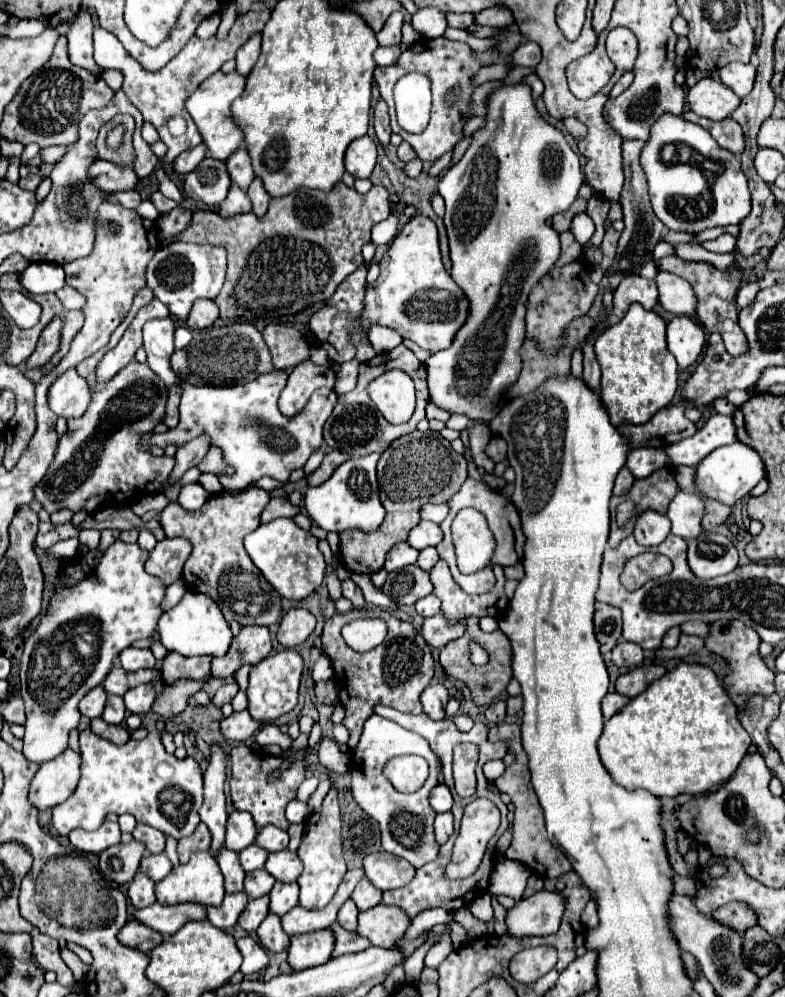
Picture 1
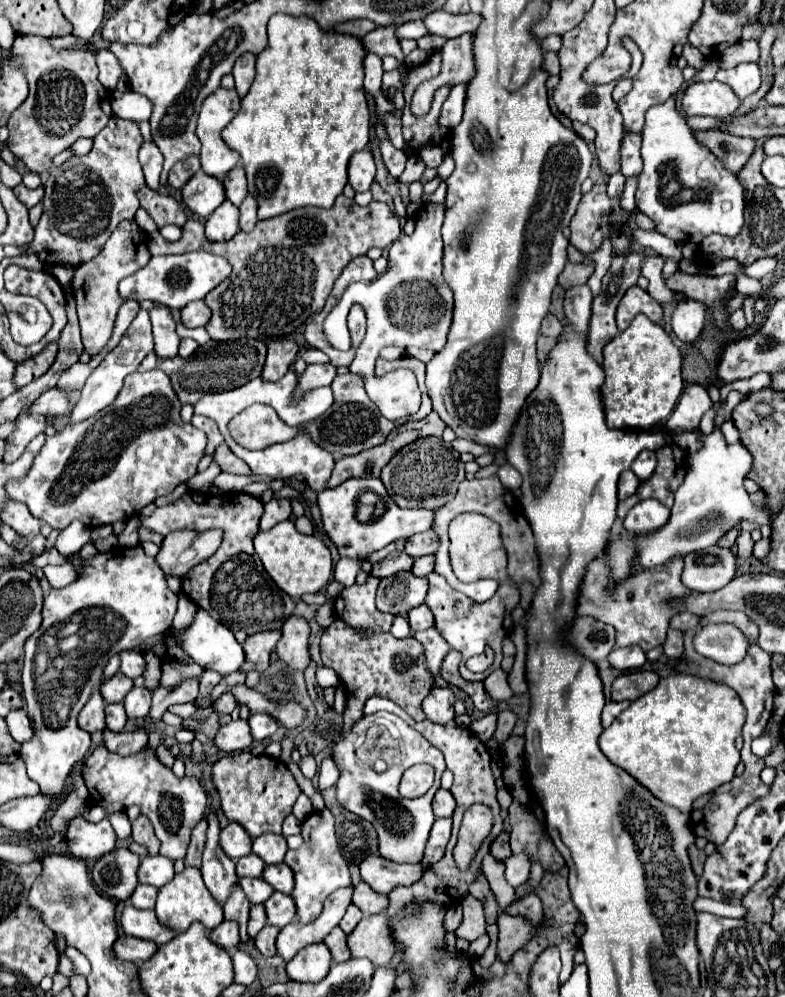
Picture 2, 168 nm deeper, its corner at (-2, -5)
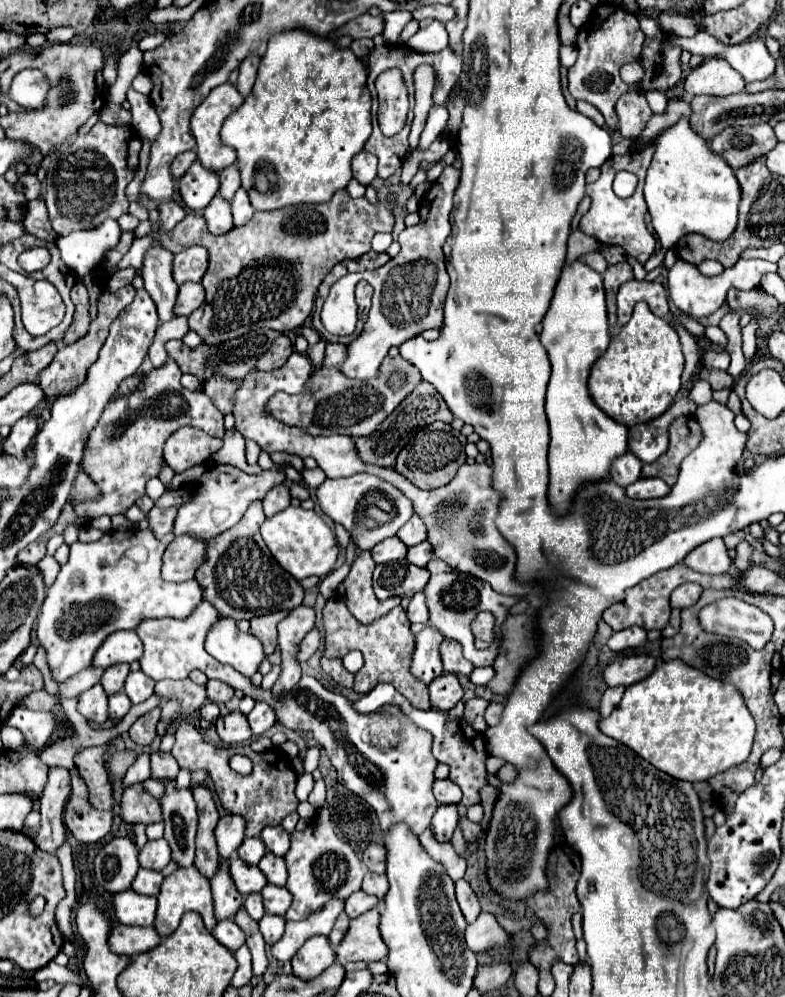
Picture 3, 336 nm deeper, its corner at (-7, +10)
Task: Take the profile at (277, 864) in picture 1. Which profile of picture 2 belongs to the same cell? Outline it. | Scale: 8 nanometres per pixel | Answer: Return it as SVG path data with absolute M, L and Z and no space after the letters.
M285 862L271 864L271 866L265 866L263 880L267 884L271 884L275 890L283 892L283 894L291 894L291 888L293 888L293 870Z

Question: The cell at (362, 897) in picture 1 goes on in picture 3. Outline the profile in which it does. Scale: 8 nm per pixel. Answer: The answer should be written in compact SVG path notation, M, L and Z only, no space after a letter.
M368 871L364 875L364 881L362 881L362 891L366 891L368 895L376 895L378 899L382 899L384 893L388 891L388 879L386 879L386 875L378 875L378 873Z

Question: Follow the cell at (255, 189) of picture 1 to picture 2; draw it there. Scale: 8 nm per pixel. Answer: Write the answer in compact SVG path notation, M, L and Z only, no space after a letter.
M247 196L245 200L243 200L243 204L239 206L239 210L241 210L241 220L239 220L239 226L241 226L241 230L245 230L245 232L249 232L251 228L255 228L255 224L257 224L257 200L253 198L253 196Z

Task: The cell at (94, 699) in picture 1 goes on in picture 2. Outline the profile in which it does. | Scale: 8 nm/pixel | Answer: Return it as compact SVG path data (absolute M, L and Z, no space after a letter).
M93 692L91 700L79 712L79 726L87 732L103 730L105 728L105 712L103 710L105 710L103 696L99 692Z

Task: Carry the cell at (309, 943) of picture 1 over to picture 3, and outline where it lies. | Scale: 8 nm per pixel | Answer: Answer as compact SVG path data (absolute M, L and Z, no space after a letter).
M312 937L300 947L296 957L292 957L292 967L294 967L296 977L310 981L310 979L318 977L334 961L336 961L336 953L328 945L328 939L326 937Z

